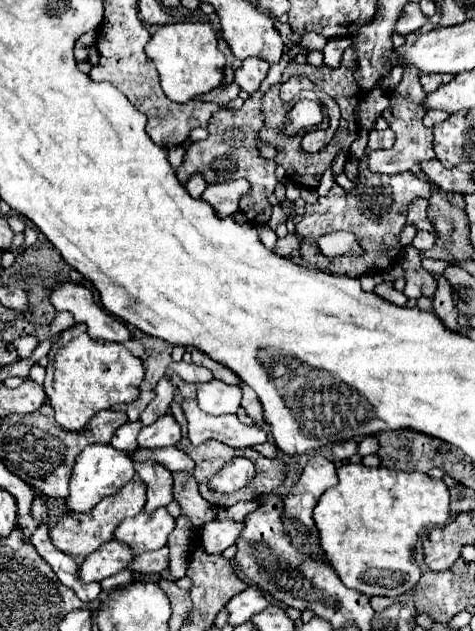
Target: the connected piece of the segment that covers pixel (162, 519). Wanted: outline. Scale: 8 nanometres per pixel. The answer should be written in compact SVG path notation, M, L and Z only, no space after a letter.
M159 507L159 511L141 511L139 515L125 519L115 529L115 539L127 543L135 551L135 555L139 555L143 551L155 551L167 545L167 537L173 529L175 519L169 515L165 507Z

